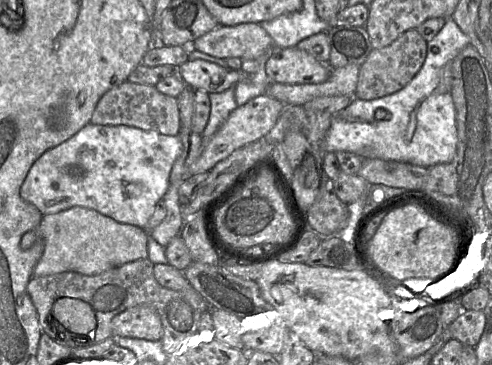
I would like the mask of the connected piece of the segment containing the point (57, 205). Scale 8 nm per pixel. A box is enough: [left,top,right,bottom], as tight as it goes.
[20,123,183,229]

